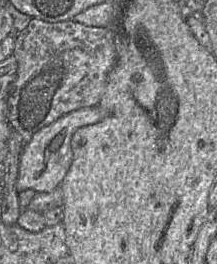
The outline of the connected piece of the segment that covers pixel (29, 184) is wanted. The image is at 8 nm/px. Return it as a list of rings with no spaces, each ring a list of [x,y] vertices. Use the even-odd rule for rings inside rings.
[[[88,106],[69,112],[34,133],[20,154],[16,191],[20,193],[31,189],[37,193],[49,193],[59,188],[72,163],[72,135],[79,128],[95,124],[101,118],[102,112],[98,106]]]

